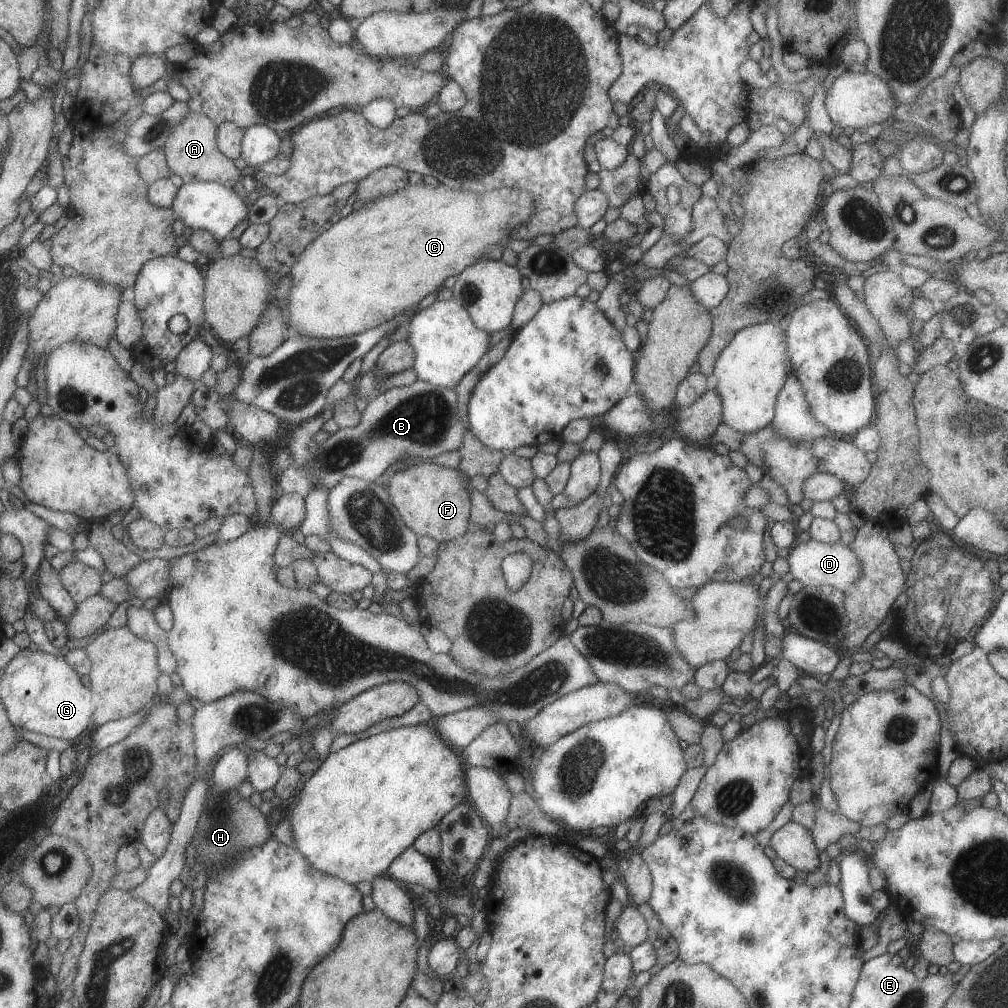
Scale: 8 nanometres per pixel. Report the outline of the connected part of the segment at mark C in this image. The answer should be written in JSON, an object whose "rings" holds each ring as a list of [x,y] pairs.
{"rings":[[[423,182],[419,184],[408,184],[405,188],[395,190],[393,194],[380,196],[379,198],[363,203],[357,210],[352,210],[350,214],[344,218],[340,218],[337,222],[323,231],[311,244],[307,244],[299,254],[299,258],[295,260],[295,264],[289,270],[289,278],[291,278],[291,288],[287,292],[287,304],[285,304],[285,312],[281,314],[286,326],[289,328],[290,335],[301,334],[313,336],[317,340],[321,338],[341,338],[343,336],[351,336],[364,330],[381,326],[383,322],[389,322],[391,318],[399,316],[403,310],[417,306],[419,302],[430,294],[439,291],[443,282],[449,276],[457,276],[462,270],[468,266],[475,264],[479,259],[483,259],[485,252],[493,246],[505,246],[506,242],[511,240],[509,232],[521,226],[523,222],[527,222],[533,214],[535,206],[533,206],[533,198],[525,192],[525,190],[517,190],[517,188],[497,188],[489,192],[451,192],[449,188],[439,183],[437,186],[428,185]]]}

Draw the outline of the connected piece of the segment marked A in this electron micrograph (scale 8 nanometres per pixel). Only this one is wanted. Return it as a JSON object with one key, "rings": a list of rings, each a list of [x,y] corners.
{"rings":[[[187,112],[185,120],[171,128],[162,148],[170,172],[179,176],[183,183],[211,181],[233,188],[239,178],[240,170],[217,148],[216,124],[204,114]]]}

